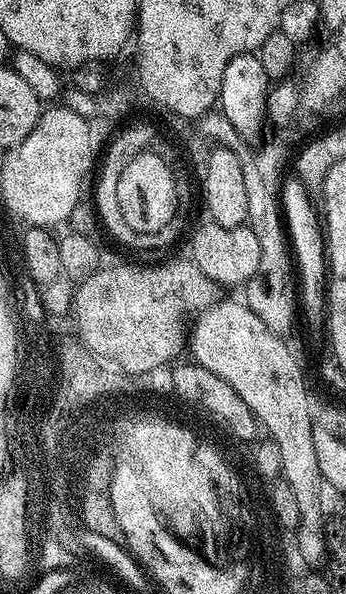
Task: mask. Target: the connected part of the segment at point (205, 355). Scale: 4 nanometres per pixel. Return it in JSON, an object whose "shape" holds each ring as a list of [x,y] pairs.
{"shape":[[[219,301],[214,306],[197,316],[195,325],[188,335],[188,351],[191,351],[193,362],[216,373],[216,377],[224,377],[240,397],[244,397],[244,405],[252,409],[255,417],[266,427],[275,442],[274,451],[280,455],[278,462],[282,467],[282,475],[285,486],[294,491],[296,504],[302,506],[301,547],[309,560],[318,560],[322,555],[322,546],[328,543],[327,538],[322,535],[322,523],[324,527],[324,515],[322,519],[322,507],[318,504],[318,490],[324,487],[323,478],[316,461],[316,450],[313,445],[313,423],[312,412],[310,413],[310,399],[308,392],[298,382],[298,375],[303,368],[294,360],[294,355],[281,343],[279,336],[270,331],[260,317],[256,315],[245,302],[225,303]]]}

